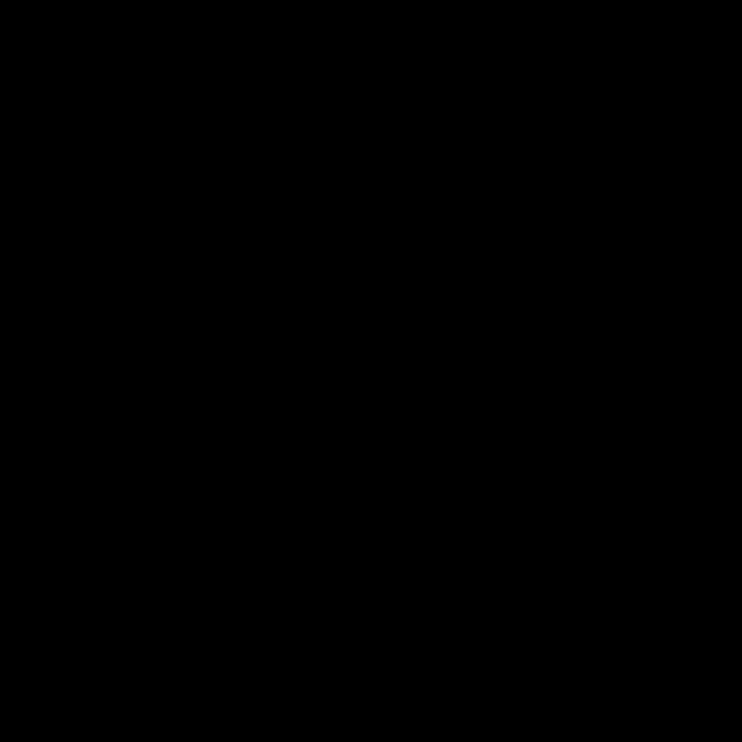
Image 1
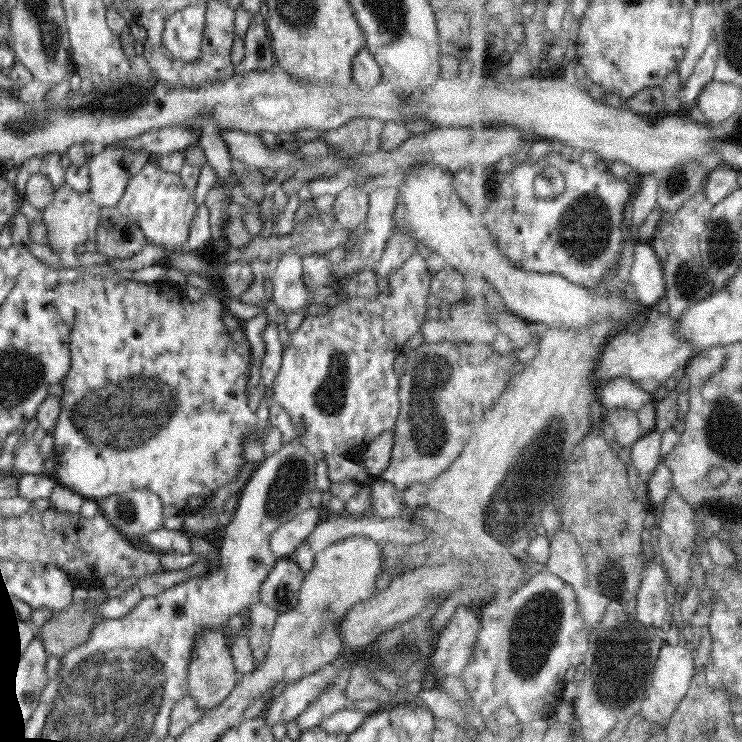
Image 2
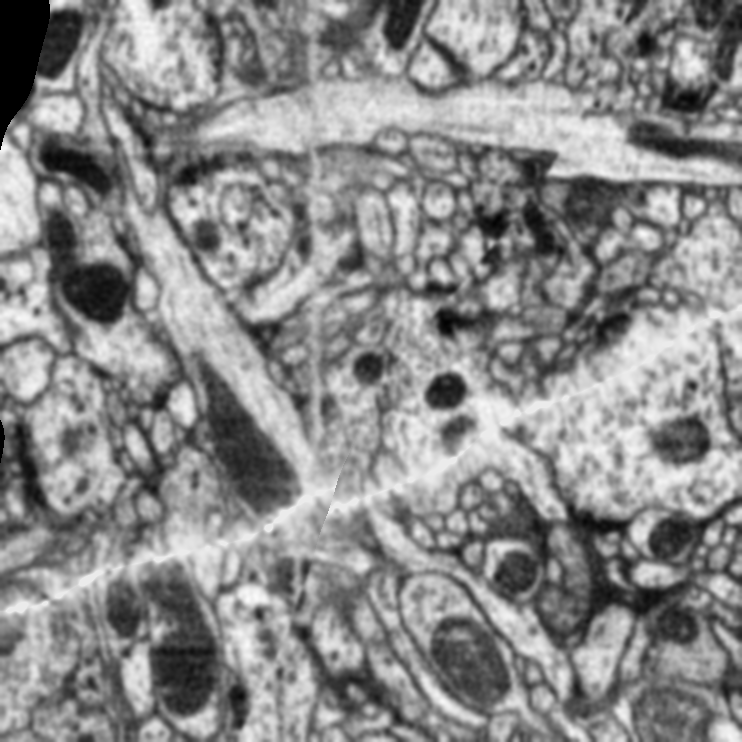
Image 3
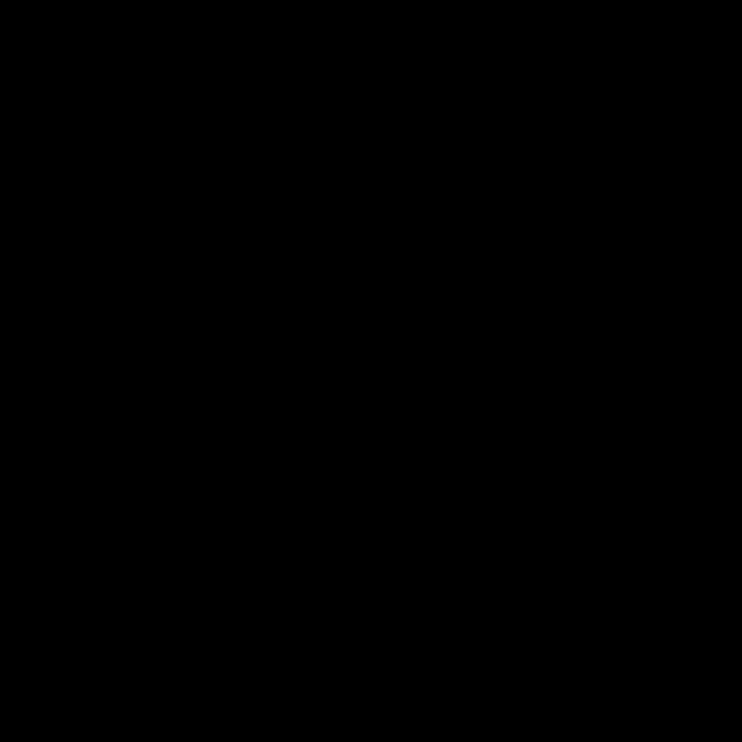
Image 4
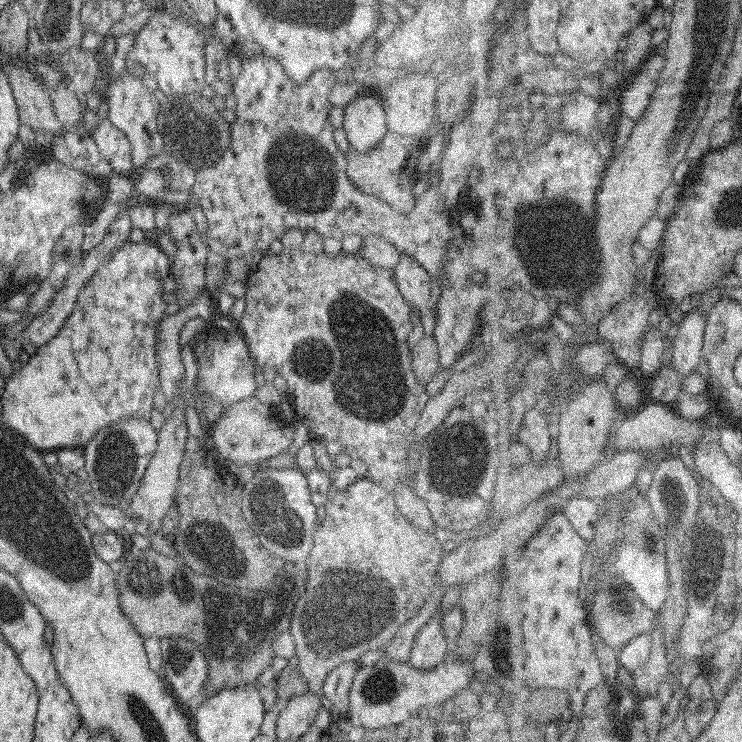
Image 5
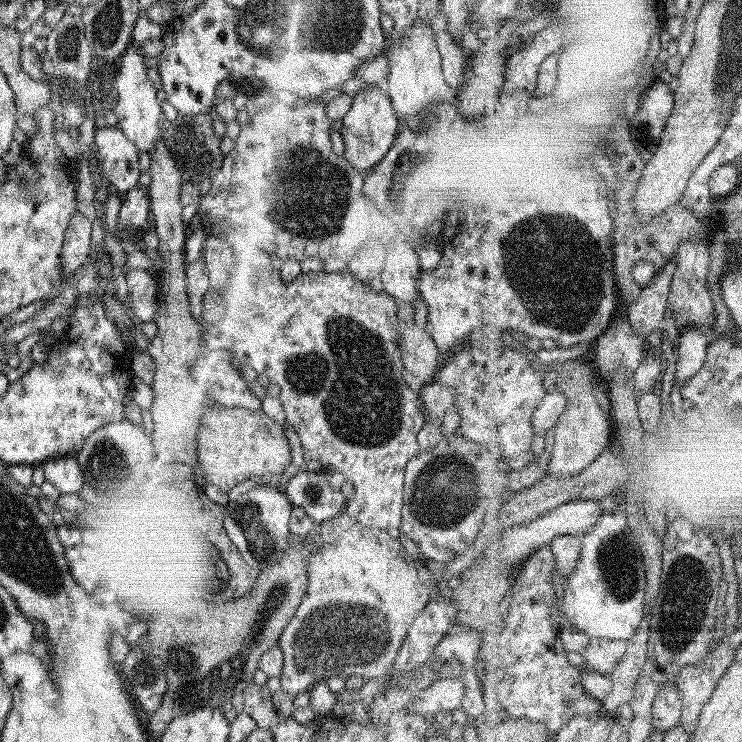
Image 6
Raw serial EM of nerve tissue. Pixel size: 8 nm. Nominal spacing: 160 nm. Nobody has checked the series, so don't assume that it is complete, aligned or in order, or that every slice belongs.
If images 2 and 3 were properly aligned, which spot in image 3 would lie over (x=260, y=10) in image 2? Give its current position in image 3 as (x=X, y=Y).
(x=530, y=26)

